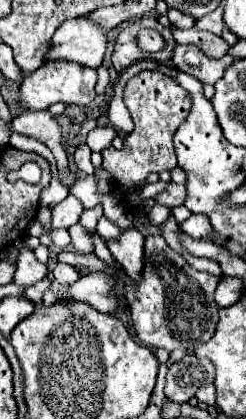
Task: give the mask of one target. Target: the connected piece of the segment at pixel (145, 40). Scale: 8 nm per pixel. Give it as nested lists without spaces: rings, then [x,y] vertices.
[[[141,29],[137,41],[139,41],[139,47],[143,51],[159,51],[165,45],[163,37],[157,31],[151,31],[151,29]]]

